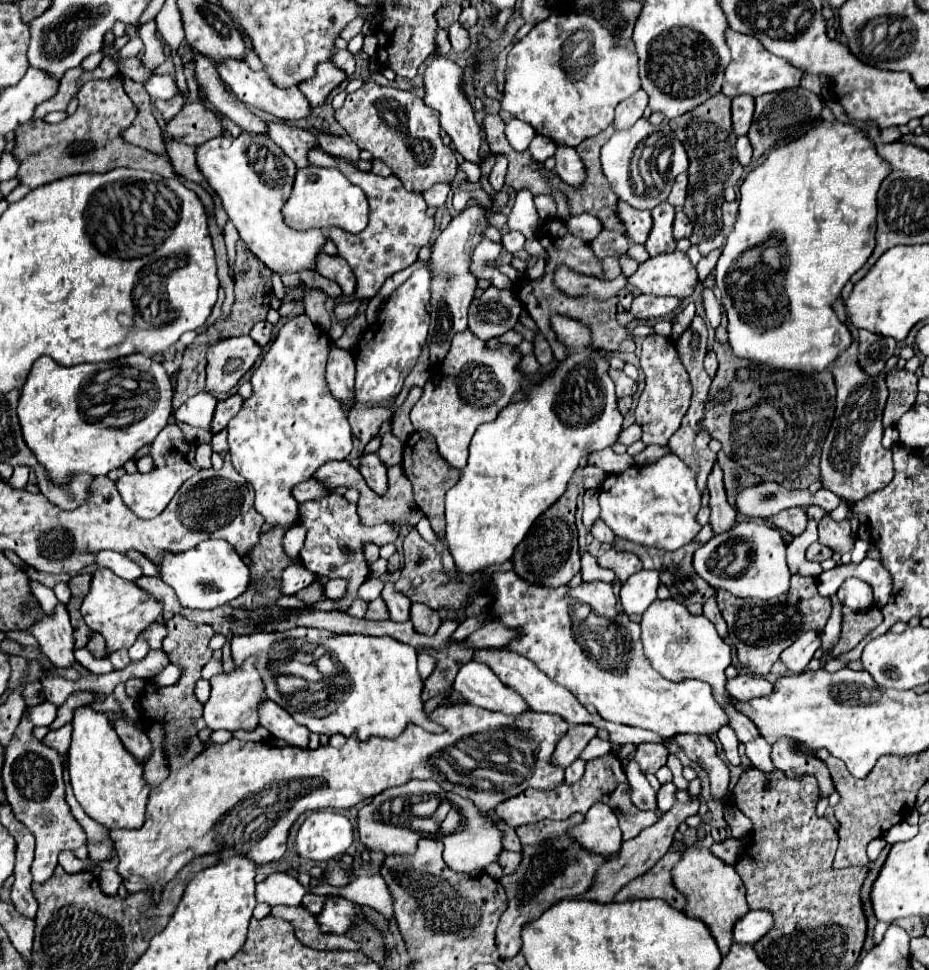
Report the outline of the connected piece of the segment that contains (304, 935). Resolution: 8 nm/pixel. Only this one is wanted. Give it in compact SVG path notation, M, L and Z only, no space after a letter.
M278 905L272 909L272 915L292 923L298 941L304 943L306 947L320 949L320 951L362 951L362 945L350 937L322 935L316 925L314 915L302 905L296 905L296 907Z

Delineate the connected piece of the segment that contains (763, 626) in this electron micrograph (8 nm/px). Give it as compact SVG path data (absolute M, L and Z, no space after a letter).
M792 577L790 591L784 605L768 605L760 599L740 599L728 591L718 591L718 607L728 623L728 639L736 647L740 665L754 675L768 675L772 665L780 659L780 653L792 645L792 641L804 631L822 633L830 617L832 603L828 597L818 595L814 577Z

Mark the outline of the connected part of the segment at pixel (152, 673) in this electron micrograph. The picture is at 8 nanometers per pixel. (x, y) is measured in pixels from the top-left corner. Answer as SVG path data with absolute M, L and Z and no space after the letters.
M148 651L148 655L136 663L132 663L130 671L122 671L118 673L120 679L118 681L128 681L128 679L152 679L156 677L162 669L166 669L170 665L168 655L164 655L162 651Z

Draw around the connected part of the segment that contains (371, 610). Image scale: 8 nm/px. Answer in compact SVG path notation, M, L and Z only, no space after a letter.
M374 599L370 601L370 607L368 607L368 615L366 615L370 621L384 621L388 619L388 609L386 609L386 603L384 599Z

